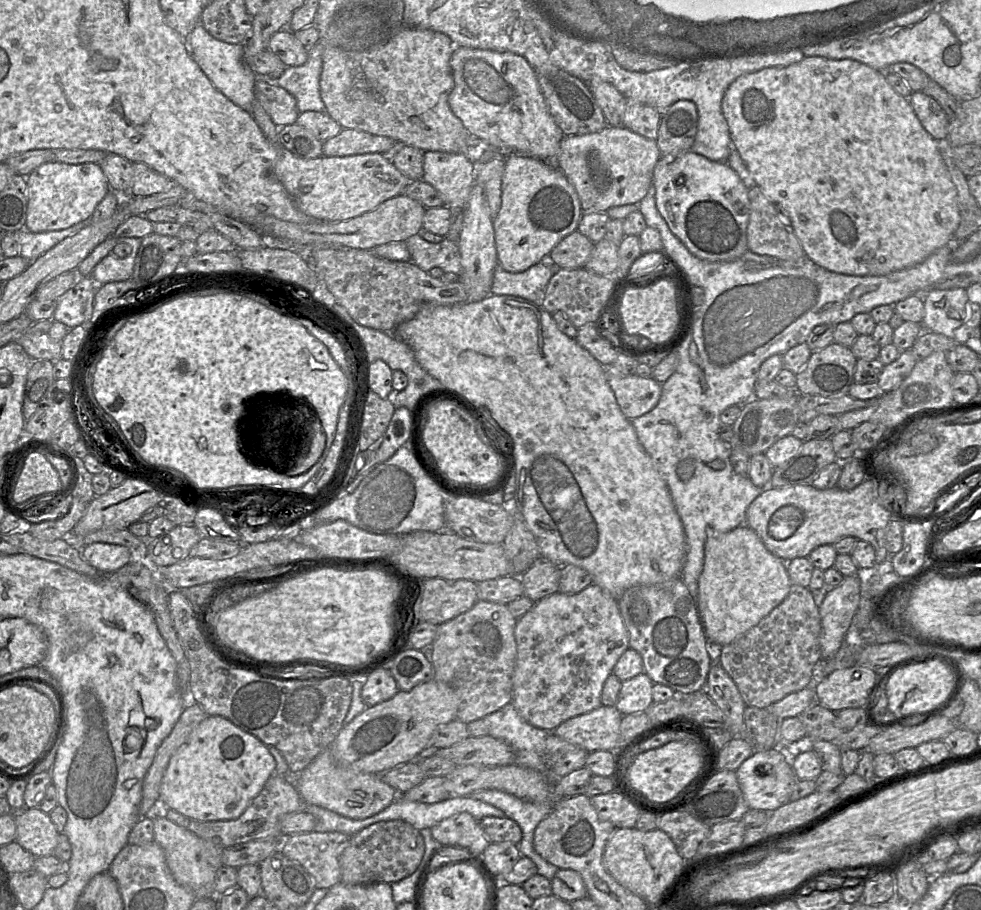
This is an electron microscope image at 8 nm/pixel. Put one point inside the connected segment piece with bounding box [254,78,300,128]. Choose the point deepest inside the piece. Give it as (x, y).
(281, 106)

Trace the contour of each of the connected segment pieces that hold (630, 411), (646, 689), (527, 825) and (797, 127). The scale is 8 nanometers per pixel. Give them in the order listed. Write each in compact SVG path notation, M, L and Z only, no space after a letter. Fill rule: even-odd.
M607 369L607 380L622 413L629 420L651 411L659 402L661 384L652 377L624 376Z
M645 672L622 681L615 707L622 715L645 712L653 703L653 684Z
M499 790L477 791L465 797L488 803L502 810L506 817L515 821L522 831L522 838L518 843L521 856L530 858L535 863L538 874L552 880L559 868L544 860L533 847L535 829L550 813L552 805L532 803Z
M805 56L801 61L784 66L784 67L770 67L762 70L748 73L737 78L727 89L722 100L722 111L727 120L730 136L733 146L739 152L743 162L754 178L757 186L761 189L766 198L775 204L780 211L782 218L787 225L791 225L793 231L800 241L800 244L806 254L808 260L812 263L832 272L847 274L847 275L865 275L878 276L886 275L894 271L902 270L912 267L923 262L929 255L931 255L938 248L947 244L954 245L955 232L960 223L960 210L958 205L958 194L955 184L953 183L948 168L942 157L939 141L934 139L927 130L922 126L914 109L908 98L898 94L886 80L886 72L882 70L875 70L870 66L852 59L834 60L817 56Z

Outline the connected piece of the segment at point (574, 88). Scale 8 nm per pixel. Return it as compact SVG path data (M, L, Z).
M553 65L534 70L548 110L565 136L596 133L608 126L602 109L586 83Z

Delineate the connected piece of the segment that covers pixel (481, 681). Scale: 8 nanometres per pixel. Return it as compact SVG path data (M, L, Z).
M478 600L470 610L438 626L432 642L434 680L455 692L457 720L468 724L512 702L512 676L517 657L516 623L507 605Z

